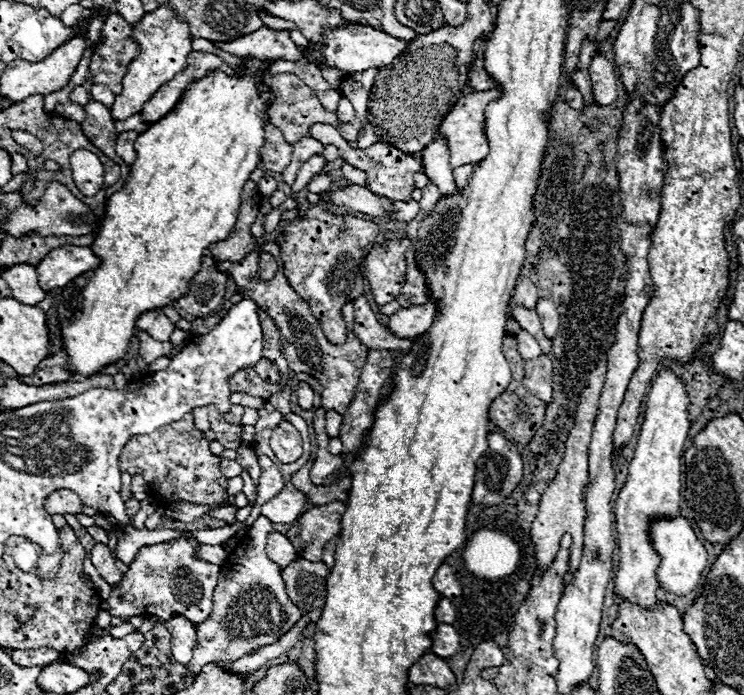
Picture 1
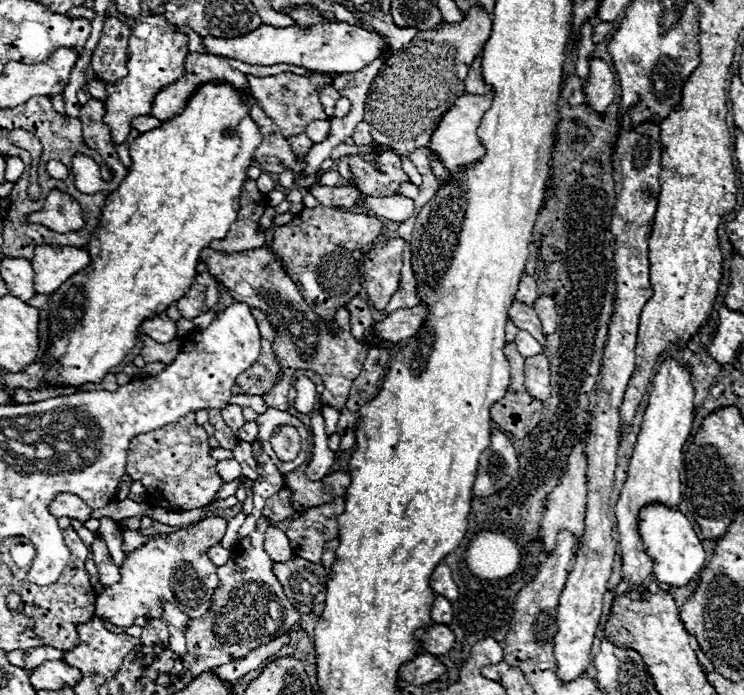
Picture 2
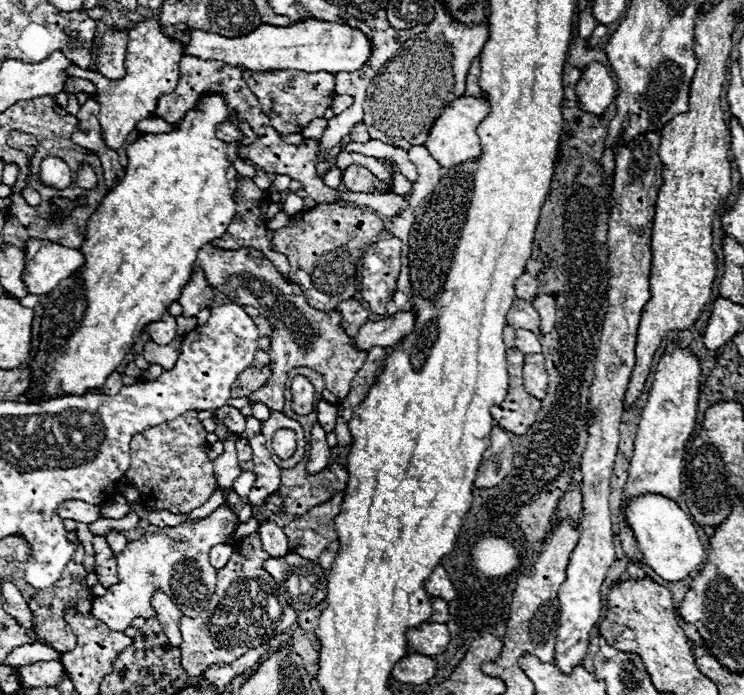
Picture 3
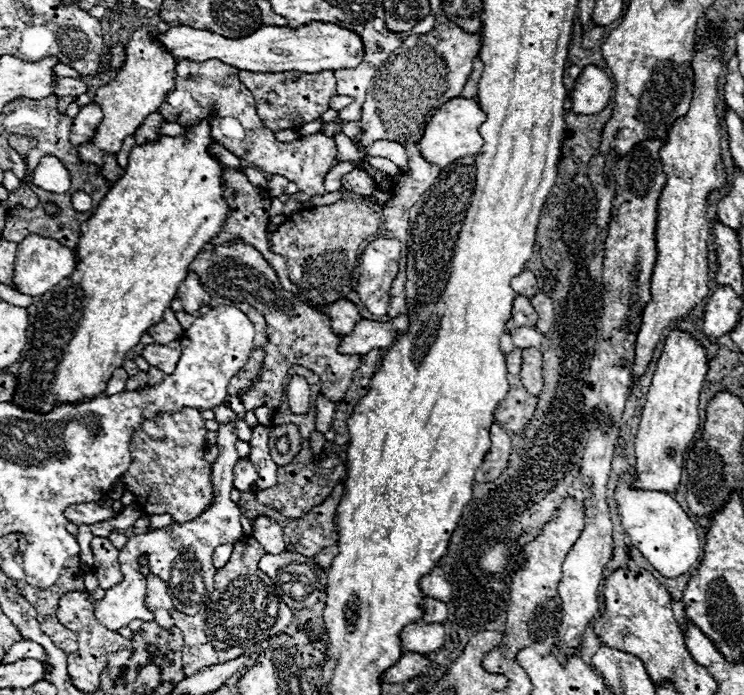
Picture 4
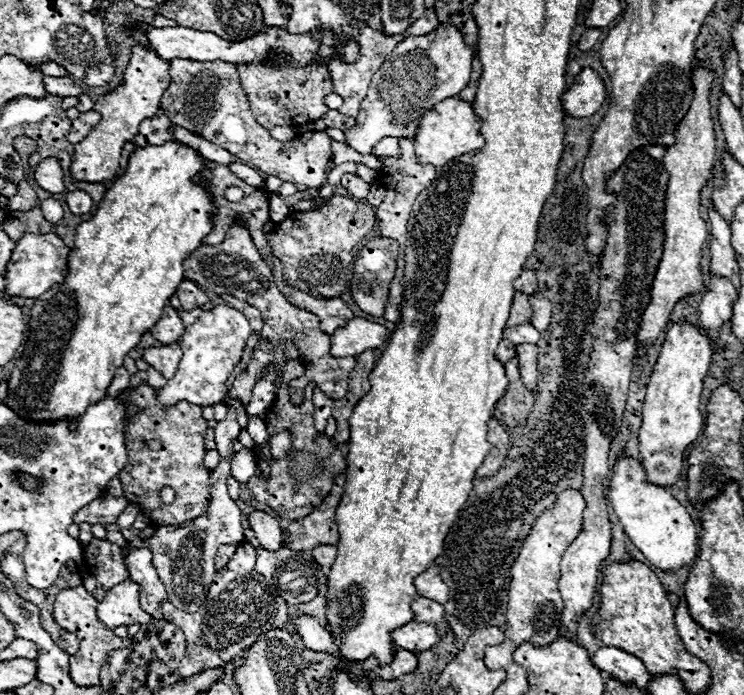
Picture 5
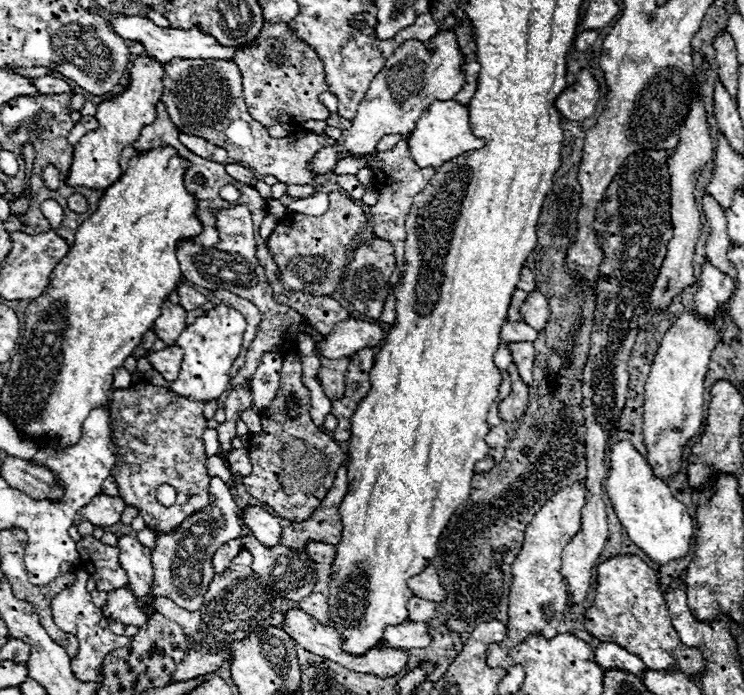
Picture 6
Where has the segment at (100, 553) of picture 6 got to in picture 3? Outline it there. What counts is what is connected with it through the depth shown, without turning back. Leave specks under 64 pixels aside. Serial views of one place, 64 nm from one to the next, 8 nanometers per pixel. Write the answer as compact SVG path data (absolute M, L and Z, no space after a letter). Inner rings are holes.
M94 536L92 540L94 552L96 552L96 574L104 588L110 588L118 582L118 570L116 570L116 556L112 554L108 542L104 536Z

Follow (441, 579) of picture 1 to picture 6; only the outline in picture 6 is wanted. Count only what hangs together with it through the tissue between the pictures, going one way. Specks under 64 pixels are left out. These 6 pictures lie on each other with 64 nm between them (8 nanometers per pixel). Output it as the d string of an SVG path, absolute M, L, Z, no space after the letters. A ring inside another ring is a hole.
M434 566L424 568L424 572L420 572L420 576L412 576L412 580L408 580L408 586L412 588L414 596L424 598L424 600L442 602L446 598L446 590L442 588Z

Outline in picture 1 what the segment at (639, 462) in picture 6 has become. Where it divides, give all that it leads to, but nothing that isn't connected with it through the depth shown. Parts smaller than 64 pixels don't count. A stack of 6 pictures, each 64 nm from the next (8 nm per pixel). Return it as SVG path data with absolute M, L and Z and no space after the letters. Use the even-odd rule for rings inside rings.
M678 516L674 520L660 520L660 522L652 524L652 542L654 542L656 552L662 556L662 564L660 564L660 568L656 568L660 588L664 588L676 596L686 596L702 584L704 570L708 568L708 552L696 538L696 534L686 518Z

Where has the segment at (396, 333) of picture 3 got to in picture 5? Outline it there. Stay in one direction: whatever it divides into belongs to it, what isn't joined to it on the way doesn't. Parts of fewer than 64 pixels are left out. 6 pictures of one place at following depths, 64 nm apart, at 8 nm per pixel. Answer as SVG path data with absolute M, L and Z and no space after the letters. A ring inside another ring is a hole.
M354 318L332 336L332 356L358 356L370 348L384 348L390 340L390 330L382 324Z

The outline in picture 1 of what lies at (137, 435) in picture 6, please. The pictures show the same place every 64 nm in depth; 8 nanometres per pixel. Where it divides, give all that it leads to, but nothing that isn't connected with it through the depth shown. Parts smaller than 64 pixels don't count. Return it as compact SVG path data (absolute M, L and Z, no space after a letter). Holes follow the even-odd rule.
M192 414L166 424L152 434L132 436L132 440L124 446L124 452L120 454L120 468L128 474L142 474L156 500L156 494L160 492L160 502L164 506L176 500L188 500L208 506L228 506L228 478L220 472L220 458L210 452L204 432L194 426Z

